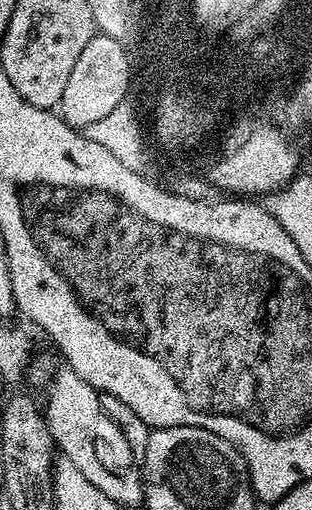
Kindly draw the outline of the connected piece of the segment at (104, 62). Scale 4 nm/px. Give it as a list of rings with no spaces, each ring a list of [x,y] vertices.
[[[101,32],[95,33],[92,40],[80,52],[76,65],[68,75],[68,85],[64,88],[64,96],[58,101],[57,109],[60,117],[69,126],[85,128],[88,124],[96,124],[96,120],[108,116],[112,108],[127,101],[126,93],[130,90],[132,67],[130,58],[117,38],[110,38]]]

